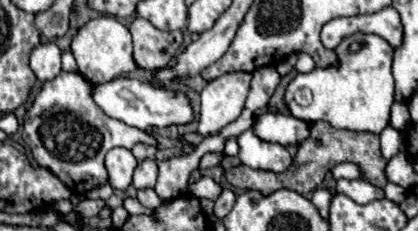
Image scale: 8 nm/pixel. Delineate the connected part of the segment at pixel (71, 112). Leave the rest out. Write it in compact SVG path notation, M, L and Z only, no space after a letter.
M60 71L52 81L42 83L32 107L24 113L22 137L36 163L44 169L50 169L76 195L84 195L108 181L104 155L112 147L132 149L136 143L156 145L146 131L108 117L92 101L92 83L82 73L66 71Z

